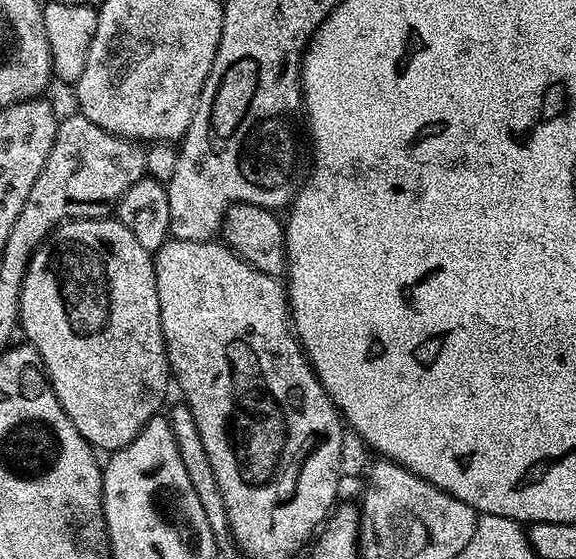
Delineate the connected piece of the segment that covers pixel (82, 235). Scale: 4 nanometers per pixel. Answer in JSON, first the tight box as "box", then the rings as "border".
{"box":[18,216,173,452],"border":[[[108,216],[105,218],[73,218],[69,222],[63,222],[57,229],[51,231],[51,235],[41,243],[40,246],[31,253],[31,259],[27,265],[27,271],[21,284],[21,296],[19,297],[19,324],[18,329],[23,330],[26,341],[39,353],[39,360],[42,369],[47,375],[48,382],[51,383],[53,392],[65,408],[69,420],[81,432],[89,445],[96,451],[114,452],[125,448],[160,413],[163,401],[167,398],[167,389],[172,389],[173,375],[171,365],[167,359],[167,345],[163,339],[163,329],[161,328],[161,304],[157,300],[157,276],[155,275],[155,260],[152,251],[141,246],[140,241],[133,236],[118,217]]]}

